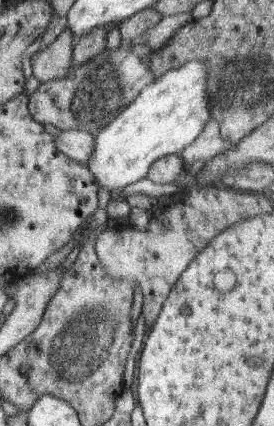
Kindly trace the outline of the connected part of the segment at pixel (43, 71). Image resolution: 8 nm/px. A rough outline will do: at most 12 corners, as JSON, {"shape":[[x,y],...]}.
{"shape":[[67,27],[31,59],[42,84],[68,75],[75,35]]}

